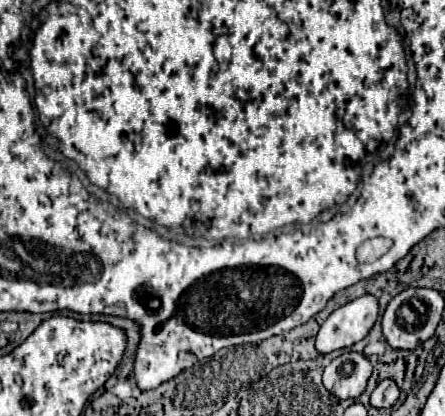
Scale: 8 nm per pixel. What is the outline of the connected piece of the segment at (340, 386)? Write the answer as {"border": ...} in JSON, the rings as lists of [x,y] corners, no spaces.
{"border":[[[345,351],[323,371],[323,385],[339,399],[355,399],[365,391],[371,377],[371,361],[357,351]]]}

